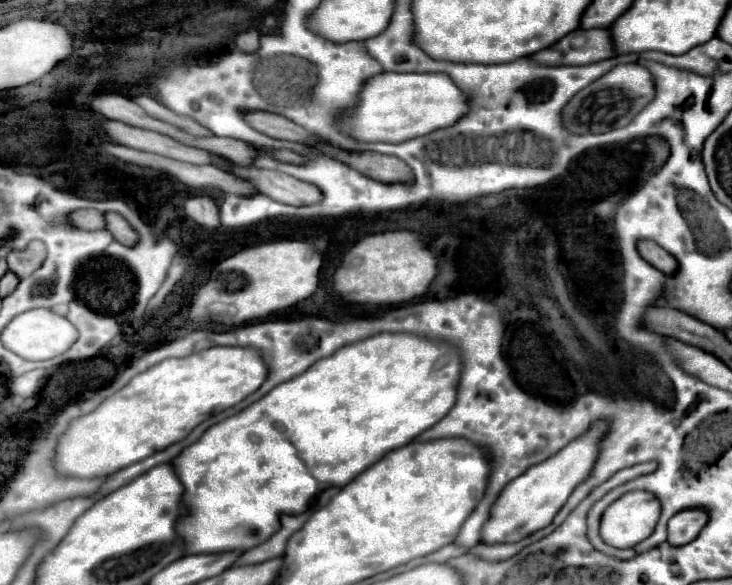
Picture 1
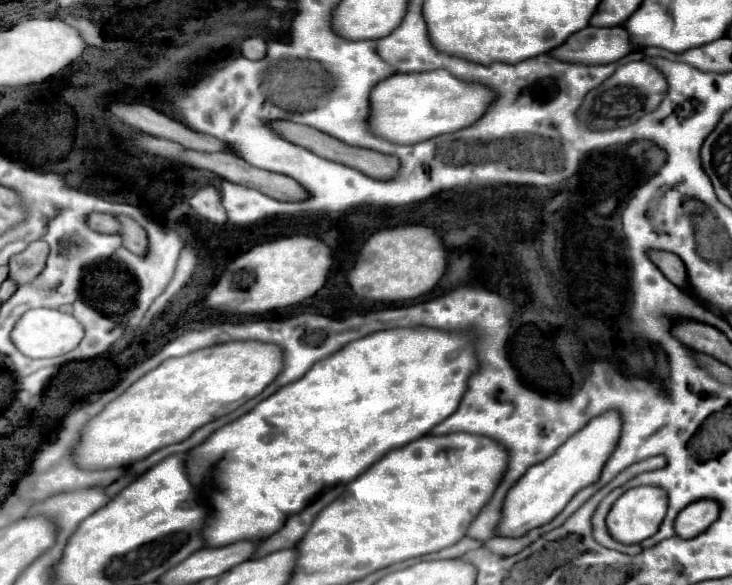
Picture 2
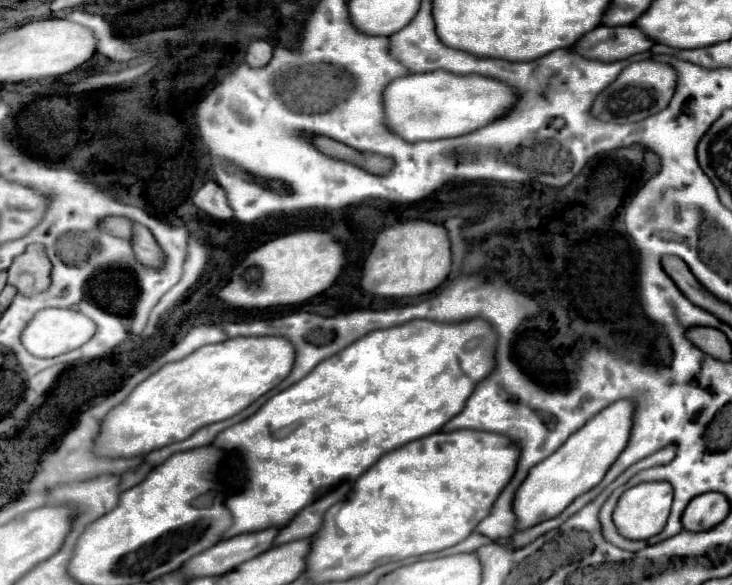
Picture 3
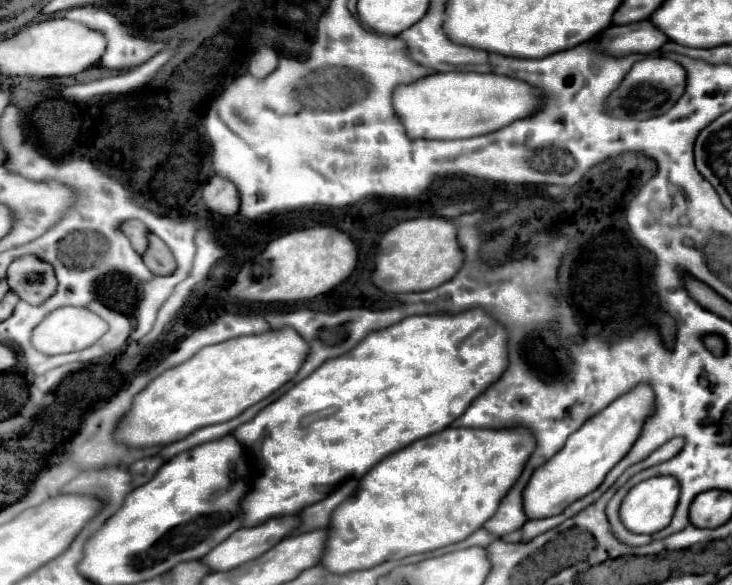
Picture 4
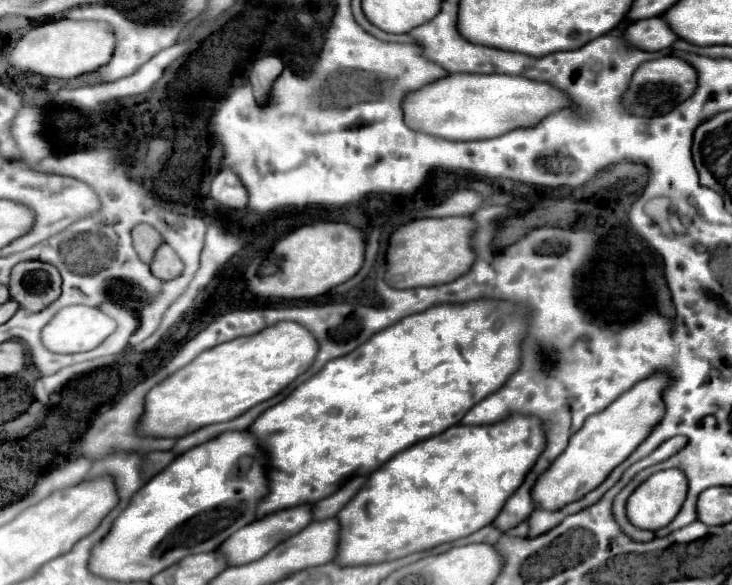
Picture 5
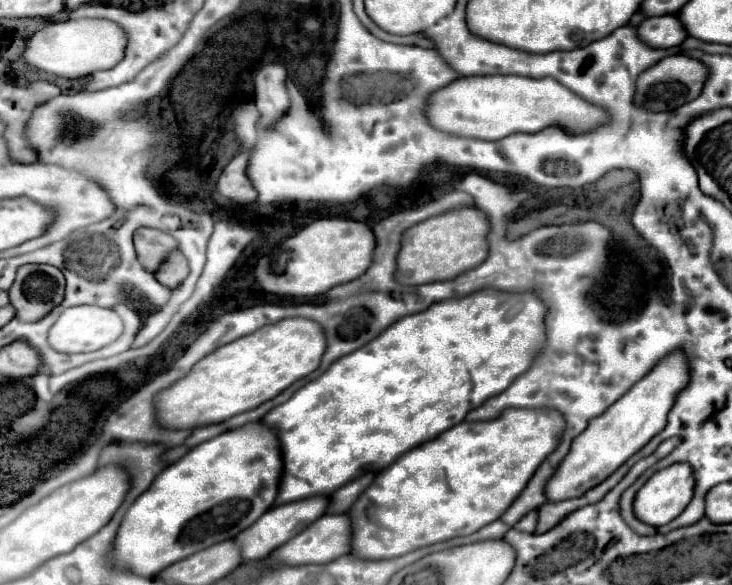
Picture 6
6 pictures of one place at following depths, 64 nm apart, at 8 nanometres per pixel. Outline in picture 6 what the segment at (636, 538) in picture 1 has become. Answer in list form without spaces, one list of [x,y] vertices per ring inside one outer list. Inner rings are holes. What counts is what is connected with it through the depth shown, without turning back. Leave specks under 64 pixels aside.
[[[678,462],[678,464],[672,464],[668,468],[662,468],[636,494],[634,512],[646,524],[652,524],[656,528],[664,526],[670,520],[674,520],[690,504],[690,500],[694,496],[694,486],[696,486],[696,480],[694,480],[694,472],[692,472],[690,464]]]

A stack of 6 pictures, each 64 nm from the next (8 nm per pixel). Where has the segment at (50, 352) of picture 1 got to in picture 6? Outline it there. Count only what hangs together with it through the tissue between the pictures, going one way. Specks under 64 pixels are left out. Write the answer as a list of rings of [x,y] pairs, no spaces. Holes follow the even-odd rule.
[[[74,306],[74,308],[64,310],[60,320],[56,320],[48,340],[50,340],[52,348],[56,348],[58,352],[66,352],[66,354],[94,352],[94,350],[100,350],[100,348],[116,342],[122,332],[124,332],[124,322],[120,320],[120,316],[114,310],[100,308],[100,306]]]

